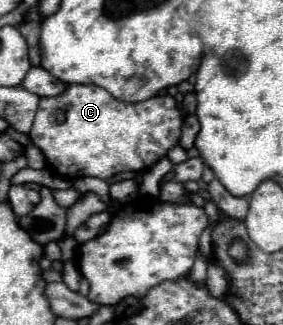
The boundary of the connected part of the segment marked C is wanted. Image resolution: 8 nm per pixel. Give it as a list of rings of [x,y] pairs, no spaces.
[[[67,85],[67,89],[57,97],[41,97],[29,137],[31,143],[43,151],[47,165],[61,177],[109,179],[121,171],[143,171],[163,159],[165,153],[179,143],[181,125],[183,113],[177,109],[171,95],[151,97],[141,103],[125,103],[97,85]]]

